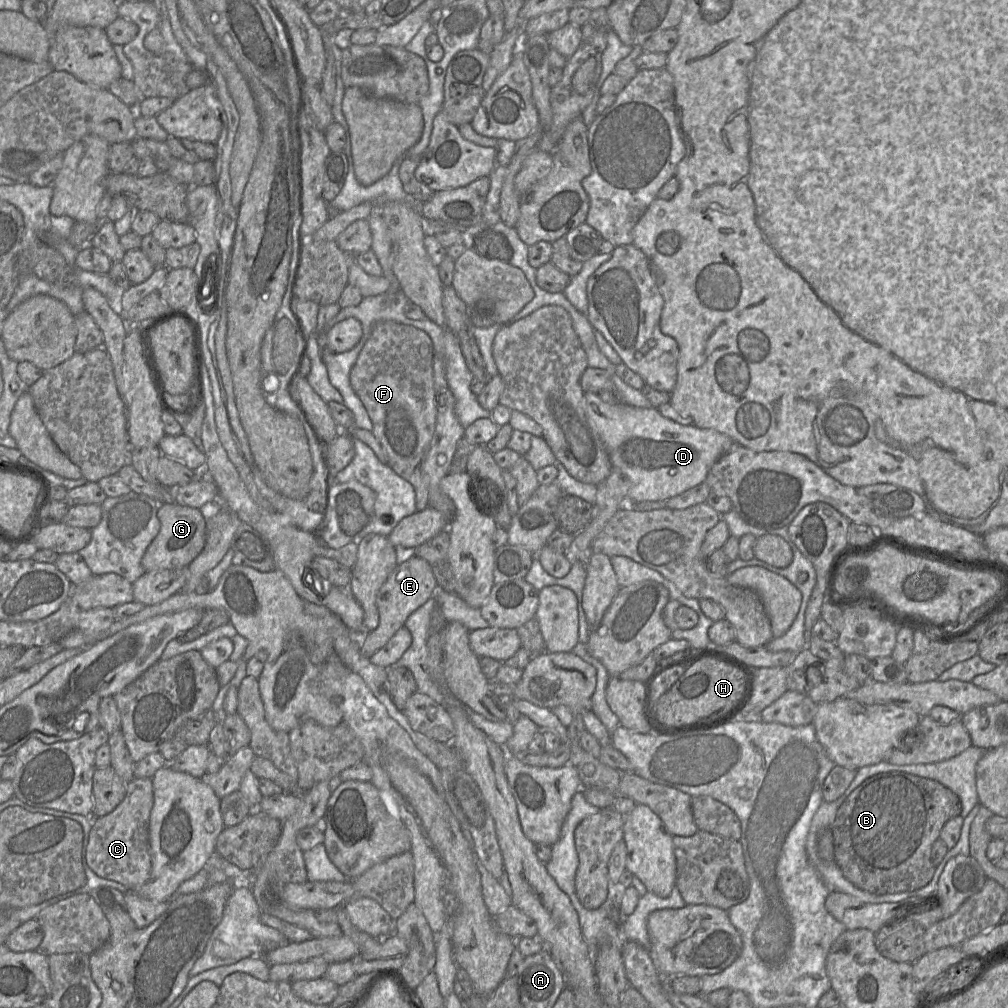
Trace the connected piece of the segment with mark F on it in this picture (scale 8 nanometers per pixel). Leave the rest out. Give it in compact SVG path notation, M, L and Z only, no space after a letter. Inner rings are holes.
M380 321L374 326L350 372L351 386L373 423L372 433L388 456L387 465L414 487L417 511L429 506L423 463L437 418L433 356L433 342L425 331L395 321Z

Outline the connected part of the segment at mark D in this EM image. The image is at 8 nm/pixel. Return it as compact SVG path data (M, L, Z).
M584 392L582 401L587 420L603 443L612 469L618 470L625 480L627 504L624 505L645 501L666 501L703 483L717 459L729 451L733 445L739 445L715 429L677 423L664 417L653 407L634 407L625 403L609 404L593 392Z

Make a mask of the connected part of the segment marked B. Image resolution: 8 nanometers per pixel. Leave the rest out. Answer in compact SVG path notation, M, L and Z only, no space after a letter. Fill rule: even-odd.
M882 772L863 781L842 803L831 825L834 861L844 877L855 887L870 894L914 891L926 886L935 874L930 860L933 843L943 826L961 814L961 800L940 782L905 772Z

